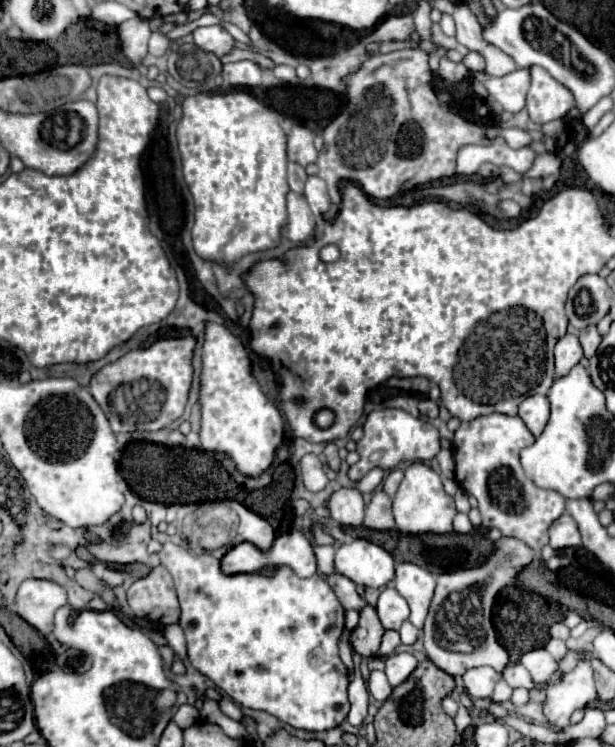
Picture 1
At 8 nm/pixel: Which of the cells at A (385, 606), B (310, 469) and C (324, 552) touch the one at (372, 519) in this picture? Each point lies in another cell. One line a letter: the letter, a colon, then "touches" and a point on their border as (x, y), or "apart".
A: apart
B: apart
C: apart

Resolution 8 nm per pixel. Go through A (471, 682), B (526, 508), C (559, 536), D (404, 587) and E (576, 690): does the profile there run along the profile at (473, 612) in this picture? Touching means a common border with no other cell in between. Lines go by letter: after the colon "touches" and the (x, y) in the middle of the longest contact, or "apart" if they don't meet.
A: touches (479, 666)
B: touches (522, 541)
C: apart
D: touches (430, 602)
E: apart

